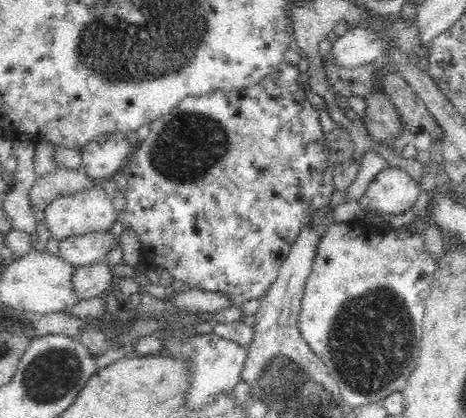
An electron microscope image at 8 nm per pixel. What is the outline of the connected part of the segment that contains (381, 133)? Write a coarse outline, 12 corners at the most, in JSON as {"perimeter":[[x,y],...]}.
{"perimeter":[[386,93],[365,96],[362,121],[374,141],[391,144],[406,127]]}

